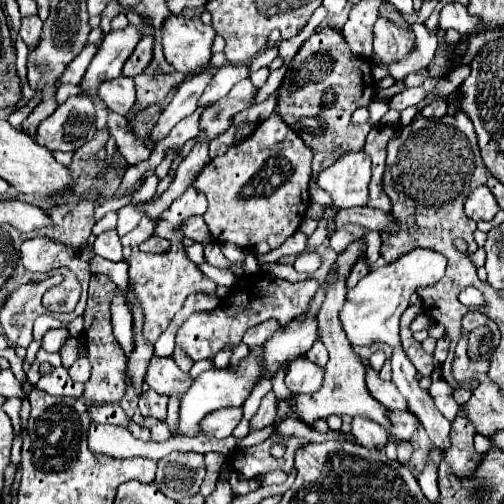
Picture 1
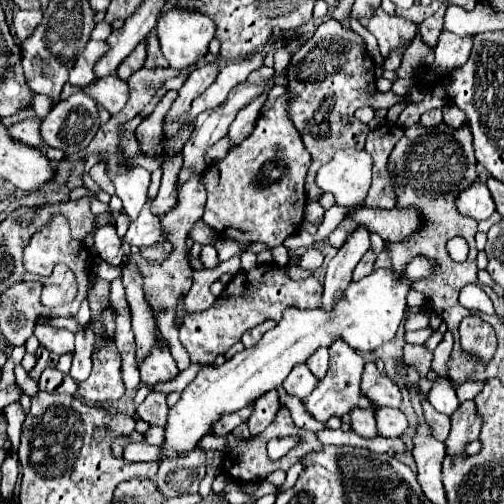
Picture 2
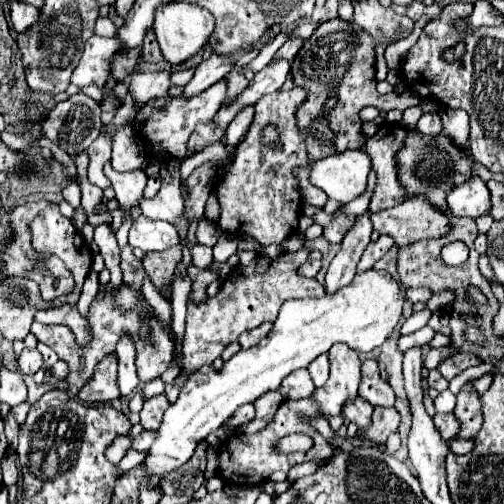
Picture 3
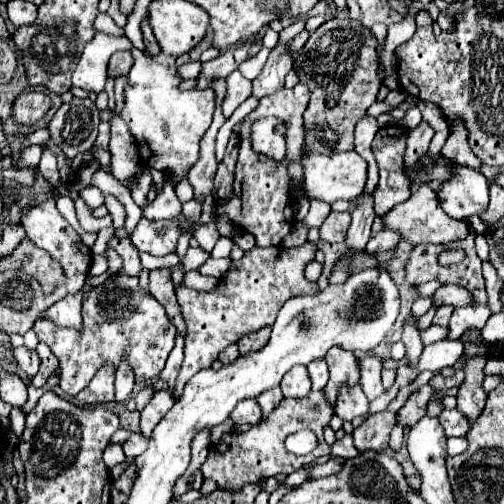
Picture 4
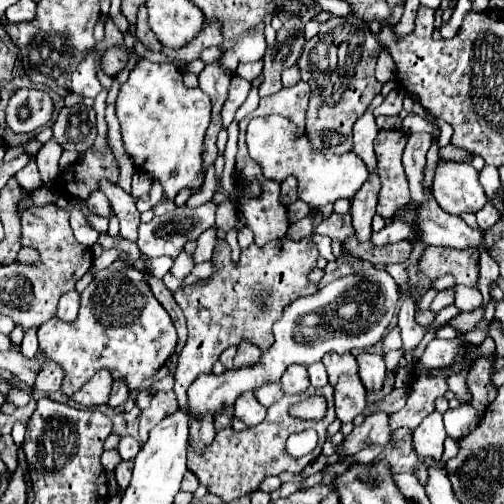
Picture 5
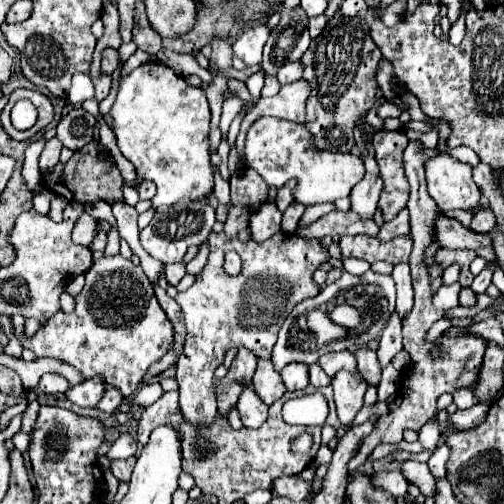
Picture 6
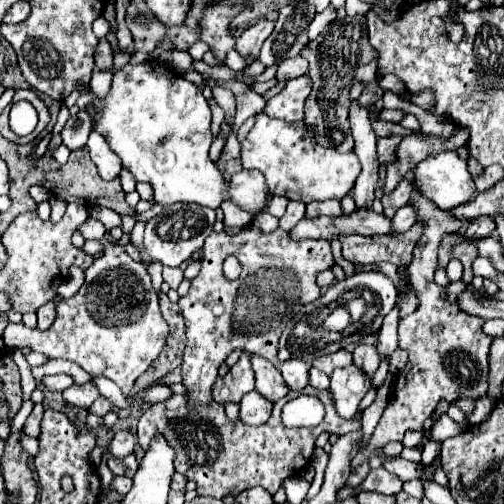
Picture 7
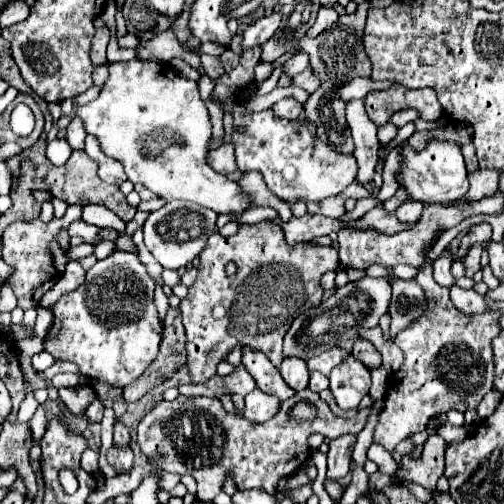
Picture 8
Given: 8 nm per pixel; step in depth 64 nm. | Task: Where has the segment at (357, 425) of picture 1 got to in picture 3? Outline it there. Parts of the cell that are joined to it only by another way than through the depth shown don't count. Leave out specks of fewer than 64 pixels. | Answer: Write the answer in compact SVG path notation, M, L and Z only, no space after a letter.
M358 396L358 400L348 400L348 404L344 404L344 412L342 416L348 422L358 424L358 428L366 428L370 424L370 416L372 416L372 404L364 402L364 398Z

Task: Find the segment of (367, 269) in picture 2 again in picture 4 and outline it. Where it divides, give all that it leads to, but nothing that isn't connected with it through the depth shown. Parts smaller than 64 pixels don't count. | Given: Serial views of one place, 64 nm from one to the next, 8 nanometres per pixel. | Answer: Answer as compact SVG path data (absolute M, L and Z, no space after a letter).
M382 228L376 236L370 238L370 242L368 242L368 246L366 246L366 254L368 254L368 256L374 256L376 252L390 250L390 248L394 248L400 240L402 240L400 232L390 230L390 228Z

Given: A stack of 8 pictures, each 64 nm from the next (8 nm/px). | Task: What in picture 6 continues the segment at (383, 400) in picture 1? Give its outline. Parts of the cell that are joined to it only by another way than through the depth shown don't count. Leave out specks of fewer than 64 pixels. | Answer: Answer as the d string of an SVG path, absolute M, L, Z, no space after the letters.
M358 348L354 352L354 356L358 360L358 372L364 376L364 380L370 386L378 386L380 376L382 376L382 370L380 370L380 362L378 362L376 352L370 350L370 348Z

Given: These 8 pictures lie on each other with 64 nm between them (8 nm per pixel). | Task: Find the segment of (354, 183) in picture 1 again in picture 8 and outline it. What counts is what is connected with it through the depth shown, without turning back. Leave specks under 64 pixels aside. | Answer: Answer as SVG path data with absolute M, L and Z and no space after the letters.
M240 108L236 112L232 134L224 134L220 142L210 138L208 148L216 150L222 144L230 142L236 152L238 168L244 172L260 172L266 186L276 196L288 202L324 200L340 194L348 184L356 180L358 164L354 156L344 156L328 148L328 144L318 140L316 134L308 128L306 120L284 120L278 118L272 110L250 112L246 108Z

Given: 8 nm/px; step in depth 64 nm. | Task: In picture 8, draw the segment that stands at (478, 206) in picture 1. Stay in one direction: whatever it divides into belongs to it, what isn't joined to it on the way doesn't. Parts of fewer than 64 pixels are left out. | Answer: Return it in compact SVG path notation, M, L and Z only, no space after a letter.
M428 138L426 146L418 152L410 146L402 148L402 168L396 176L400 188L408 192L412 200L420 200L424 204L450 204L460 200L468 190L468 176L460 146L452 140Z

